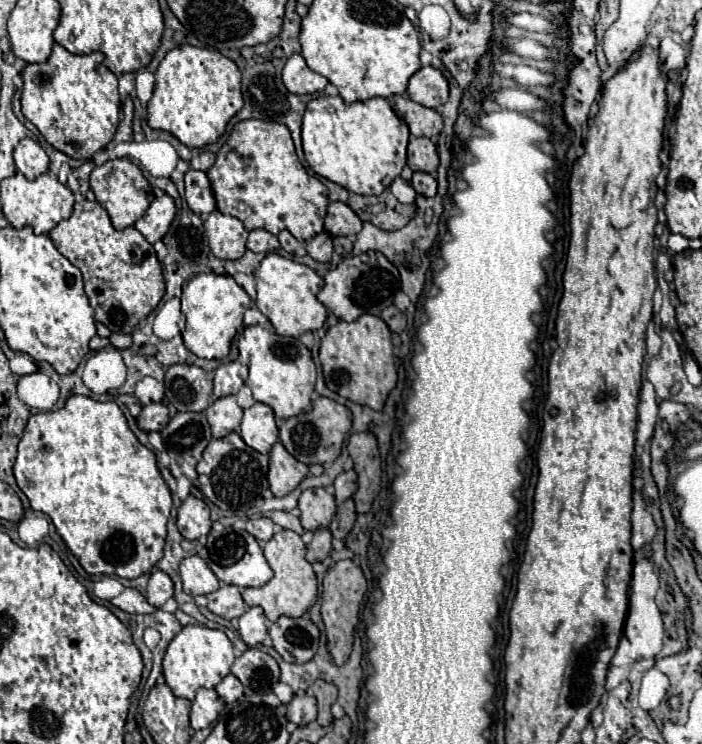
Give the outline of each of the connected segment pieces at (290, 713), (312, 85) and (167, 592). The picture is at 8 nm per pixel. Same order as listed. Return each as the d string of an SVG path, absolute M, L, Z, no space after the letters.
M297 692L287 704L287 718L297 726L305 726L317 718L317 700L309 692Z
M293 54L283 68L283 84L291 94L319 94L327 86L327 78L307 68L301 54Z
M153 570L147 584L147 602L155 608L161 608L169 598L173 598L171 578L161 570Z

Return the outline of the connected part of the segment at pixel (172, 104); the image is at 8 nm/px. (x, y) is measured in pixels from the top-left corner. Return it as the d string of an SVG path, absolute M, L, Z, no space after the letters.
M187 44L167 52L159 64L153 98L147 104L147 124L153 130L173 134L187 148L203 148L223 136L227 122L241 108L241 72L237 64L217 50Z

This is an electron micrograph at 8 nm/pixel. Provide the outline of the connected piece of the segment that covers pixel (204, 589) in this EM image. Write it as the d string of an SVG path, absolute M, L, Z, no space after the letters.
M187 556L183 560L181 580L183 580L183 590L191 596L211 594L219 588L217 576L211 572L211 568L205 564L205 560L199 556Z

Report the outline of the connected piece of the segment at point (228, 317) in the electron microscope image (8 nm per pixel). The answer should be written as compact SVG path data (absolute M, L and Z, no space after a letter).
M199 274L191 278L183 288L183 304L185 304L185 346L199 358L221 360L229 354L231 340L237 330L243 326L243 312L253 306L253 300L247 292L227 274Z

